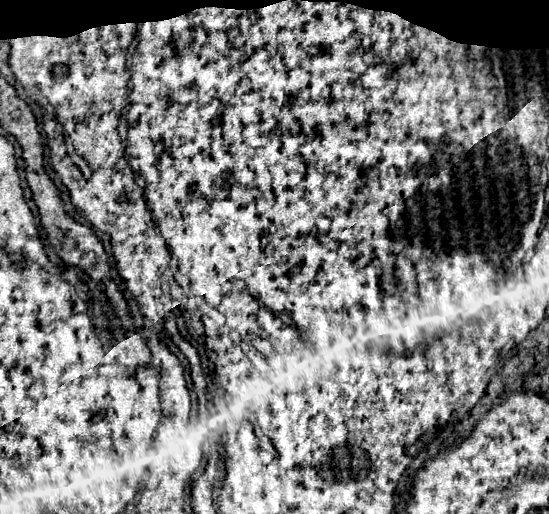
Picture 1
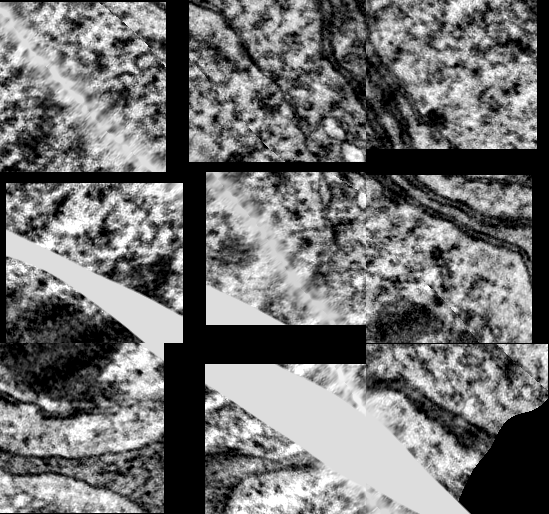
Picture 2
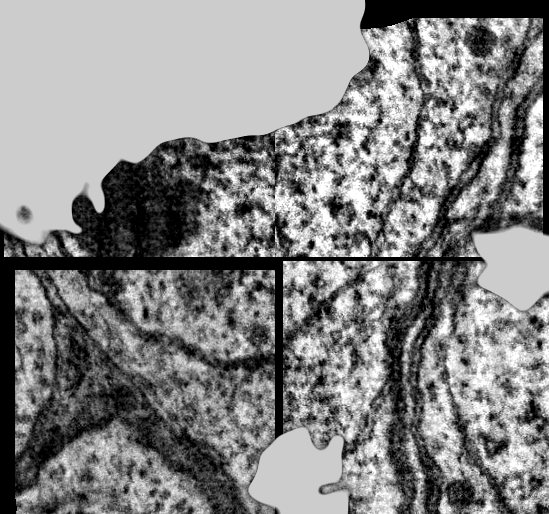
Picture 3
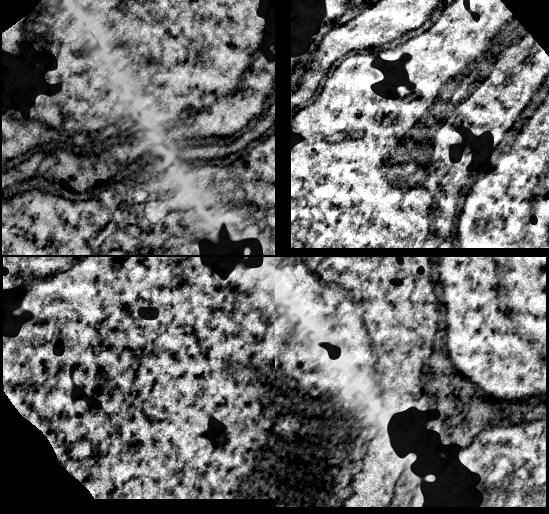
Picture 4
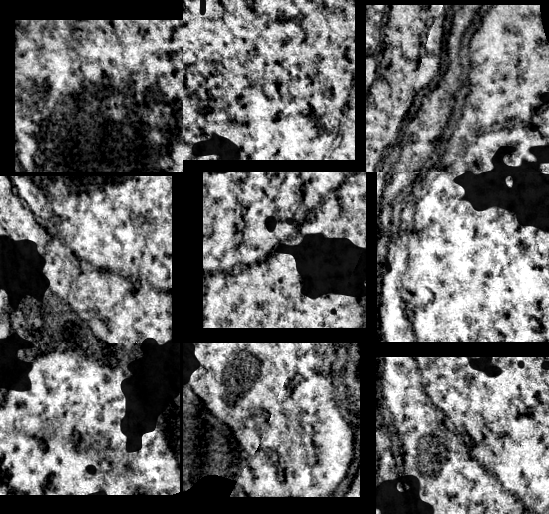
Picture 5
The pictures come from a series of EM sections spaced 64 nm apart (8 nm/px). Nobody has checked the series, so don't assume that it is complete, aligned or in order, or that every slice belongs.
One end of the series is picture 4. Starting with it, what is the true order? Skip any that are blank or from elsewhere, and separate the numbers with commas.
4, 2, 1, 3, 5

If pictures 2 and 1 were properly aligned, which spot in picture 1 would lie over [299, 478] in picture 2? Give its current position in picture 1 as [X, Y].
[474, 432]

